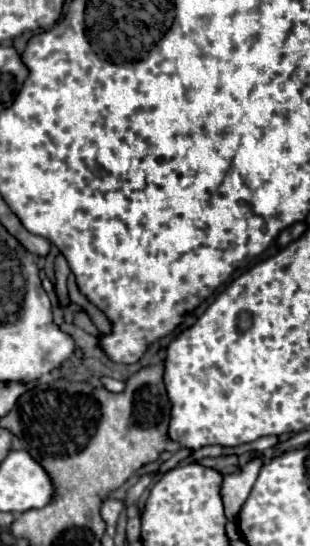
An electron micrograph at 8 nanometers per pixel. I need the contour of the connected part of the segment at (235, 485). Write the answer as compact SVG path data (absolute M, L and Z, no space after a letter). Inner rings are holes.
M255 458L249 464L245 464L237 474L231 474L231 476L223 478L219 494L223 498L225 516L227 516L229 522L233 522L233 524L237 522L239 508L247 500L253 484L257 480L257 474L259 474L261 466L263 466L263 458Z

